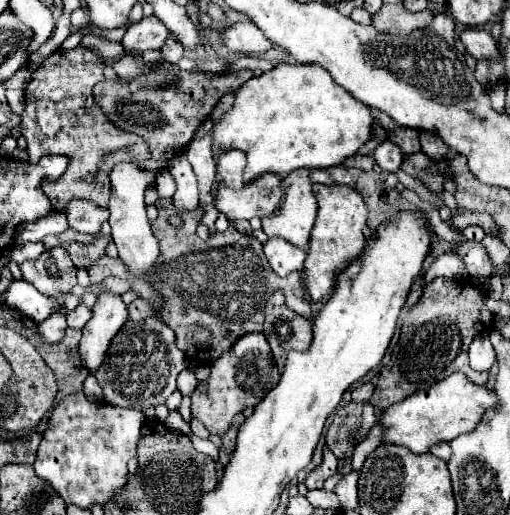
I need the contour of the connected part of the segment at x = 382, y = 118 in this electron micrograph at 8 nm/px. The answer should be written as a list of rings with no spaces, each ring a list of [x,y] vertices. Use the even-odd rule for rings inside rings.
[[[377,112],[377,122],[387,130],[389,140],[395,142],[395,144],[403,150],[403,154],[413,154],[413,152],[419,152],[419,150],[421,150],[417,130],[397,126],[397,124],[395,124],[387,114],[383,114],[383,112]]]

